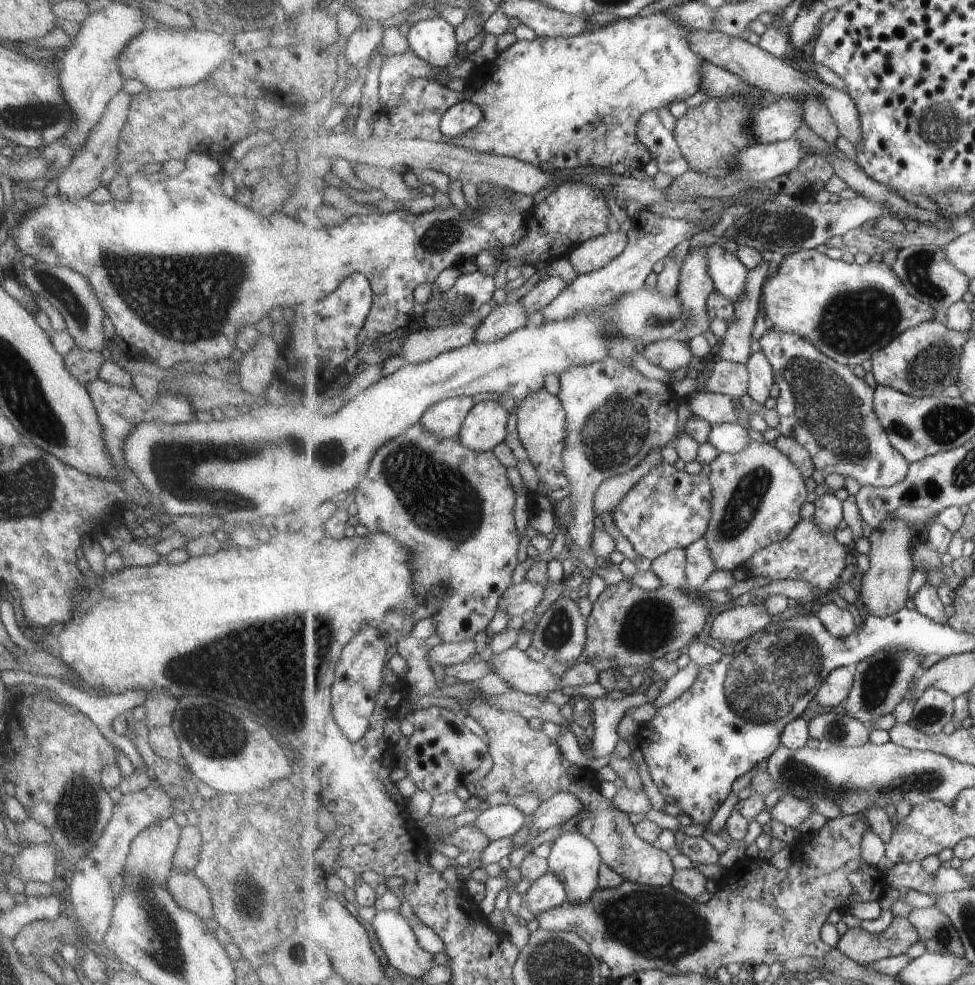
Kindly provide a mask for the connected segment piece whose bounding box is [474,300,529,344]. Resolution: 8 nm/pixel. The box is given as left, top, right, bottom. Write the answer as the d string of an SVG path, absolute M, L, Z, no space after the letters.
M520 300L496 305L476 330L474 342L498 343L527 324L528 319Z

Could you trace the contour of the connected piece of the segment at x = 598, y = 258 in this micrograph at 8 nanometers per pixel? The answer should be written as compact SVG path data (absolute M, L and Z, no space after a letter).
M609 232L580 244L569 254L569 262L578 275L586 275L610 265L625 250L627 243L627 233Z

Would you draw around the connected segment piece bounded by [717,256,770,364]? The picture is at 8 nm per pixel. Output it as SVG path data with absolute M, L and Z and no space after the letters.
M767 256L760 265L749 269L745 292L734 304L736 319L728 326L720 345L717 354L719 359L746 364L753 355L751 353L751 344L753 344L751 332L755 328L755 322L762 307L760 296L768 277L769 261L770 257Z

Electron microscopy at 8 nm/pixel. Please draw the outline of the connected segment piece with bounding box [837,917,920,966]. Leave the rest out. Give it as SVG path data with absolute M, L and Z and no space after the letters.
M897 917L878 935L869 934L860 927L848 929L839 939L837 948L851 960L870 966L889 957L904 955L919 937L918 928L908 917Z

